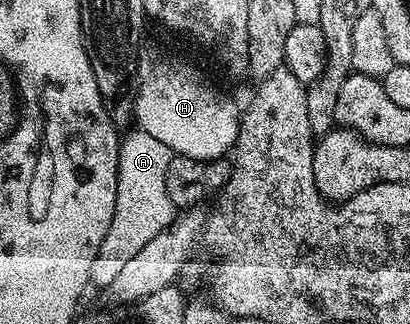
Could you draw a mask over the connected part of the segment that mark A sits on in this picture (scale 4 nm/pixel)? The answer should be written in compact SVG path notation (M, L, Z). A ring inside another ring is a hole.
M136 128L130 129L129 135L120 139L117 148L117 191L115 192L115 212L111 216L111 228L107 228L107 236L95 256L95 264L91 264L91 282L94 287L107 288L115 276L126 266L127 260L147 244L147 240L155 240L163 228L167 228L175 217L175 208L171 204L171 196L167 196L167 164L175 157L173 150L167 148L155 136Z

